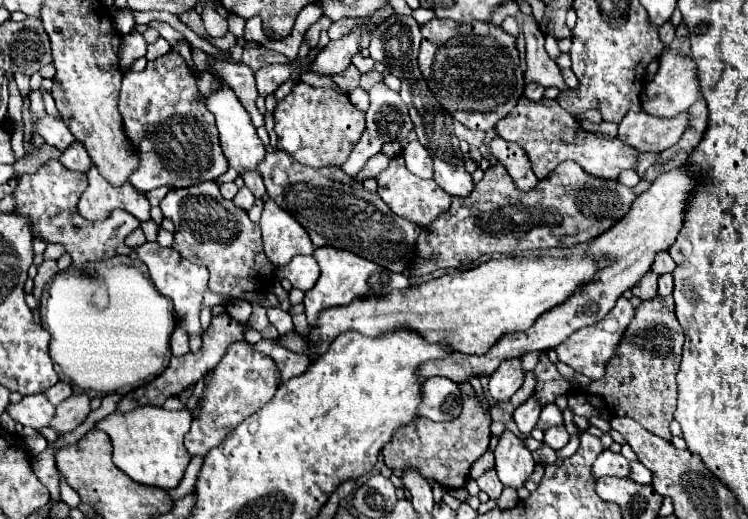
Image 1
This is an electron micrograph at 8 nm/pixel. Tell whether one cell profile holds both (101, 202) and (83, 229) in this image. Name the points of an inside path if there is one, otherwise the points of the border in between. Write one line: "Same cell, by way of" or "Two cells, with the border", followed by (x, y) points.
Two cells, with the border (80, 199), (77, 211), (80, 213), (80, 216), (91, 221), (106, 220), (106, 218), (112, 215), (114, 210), (120, 209)

